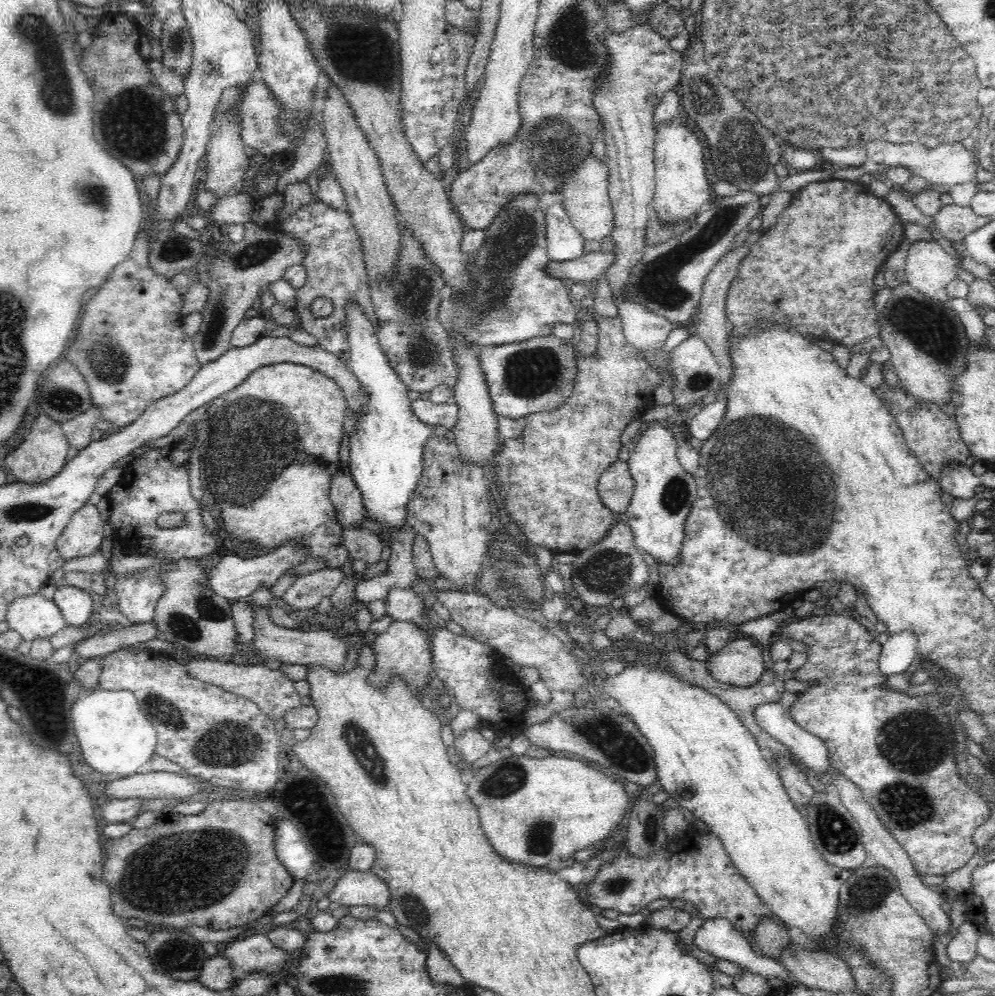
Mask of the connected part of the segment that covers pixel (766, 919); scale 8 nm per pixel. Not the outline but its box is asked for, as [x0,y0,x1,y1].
[752,914,793,961]

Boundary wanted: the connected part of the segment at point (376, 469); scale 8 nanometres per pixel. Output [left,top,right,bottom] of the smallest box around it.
[345,302,433,534]

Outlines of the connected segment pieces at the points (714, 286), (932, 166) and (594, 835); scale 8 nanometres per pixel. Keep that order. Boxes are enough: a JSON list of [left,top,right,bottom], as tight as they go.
[[698,229,761,370],[862,141,977,188],[465,753,630,869]]

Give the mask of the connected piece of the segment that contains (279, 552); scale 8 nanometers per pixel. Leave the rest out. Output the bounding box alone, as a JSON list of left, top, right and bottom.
[209,546,309,602]

